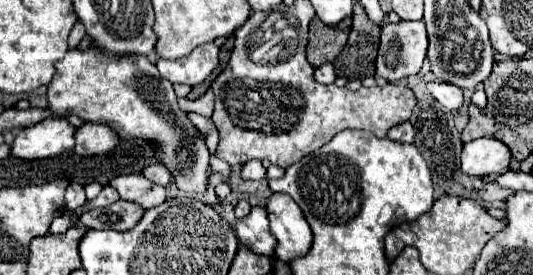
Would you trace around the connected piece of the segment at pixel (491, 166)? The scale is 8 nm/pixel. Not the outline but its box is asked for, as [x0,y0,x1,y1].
[460,137,512,177]

